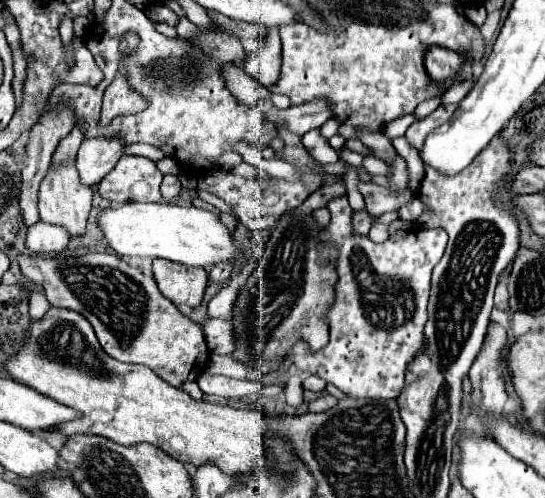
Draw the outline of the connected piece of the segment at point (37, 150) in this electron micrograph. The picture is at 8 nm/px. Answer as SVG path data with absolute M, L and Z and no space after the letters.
M59 103L52 111L44 114L30 131L30 139L26 145L28 161L26 161L26 167L22 171L22 187L20 187L20 211L22 211L22 217L24 217L22 221L26 227L32 227L34 223L40 221L40 217L38 217L38 187L50 169L50 159L52 159L52 153L54 153L58 141L62 137L66 137L73 127L74 117L72 117L71 107Z

